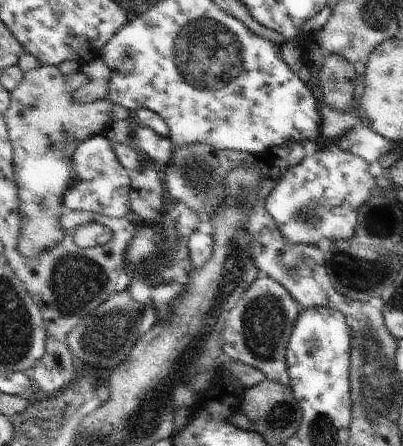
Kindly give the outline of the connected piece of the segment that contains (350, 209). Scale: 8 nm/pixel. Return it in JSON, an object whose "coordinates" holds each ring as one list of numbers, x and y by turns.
{"coordinates":[[327,146,321,148,320,151,316,148,309,149,307,155,303,158,303,161,299,165,291,165,289,169,285,169,285,173,281,173,281,179,277,181,277,185,273,187,272,193,267,195,267,201,265,201,265,209,267,209,268,216,273,216,281,235,291,243,291,245,299,245,299,243,305,243,305,245,315,245,317,247,318,243,323,239,329,239,332,242,336,241,347,241,355,235,355,229,357,229,357,211,363,207,369,201,369,197,373,191,378,187,379,180,377,177,373,176,369,172,367,161,359,156,353,155,351,152,342,152,338,147]]}

